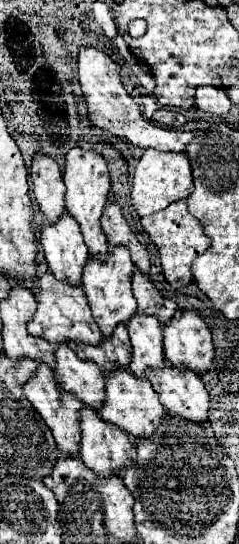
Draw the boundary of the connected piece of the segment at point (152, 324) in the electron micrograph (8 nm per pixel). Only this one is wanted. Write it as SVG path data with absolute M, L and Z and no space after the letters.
M139 312L129 320L127 330L131 334L131 344L133 344L133 358L129 364L129 370L133 372L135 378L145 378L141 376L145 368L163 368L165 366L165 356L163 356L163 328L155 316L141 316Z

